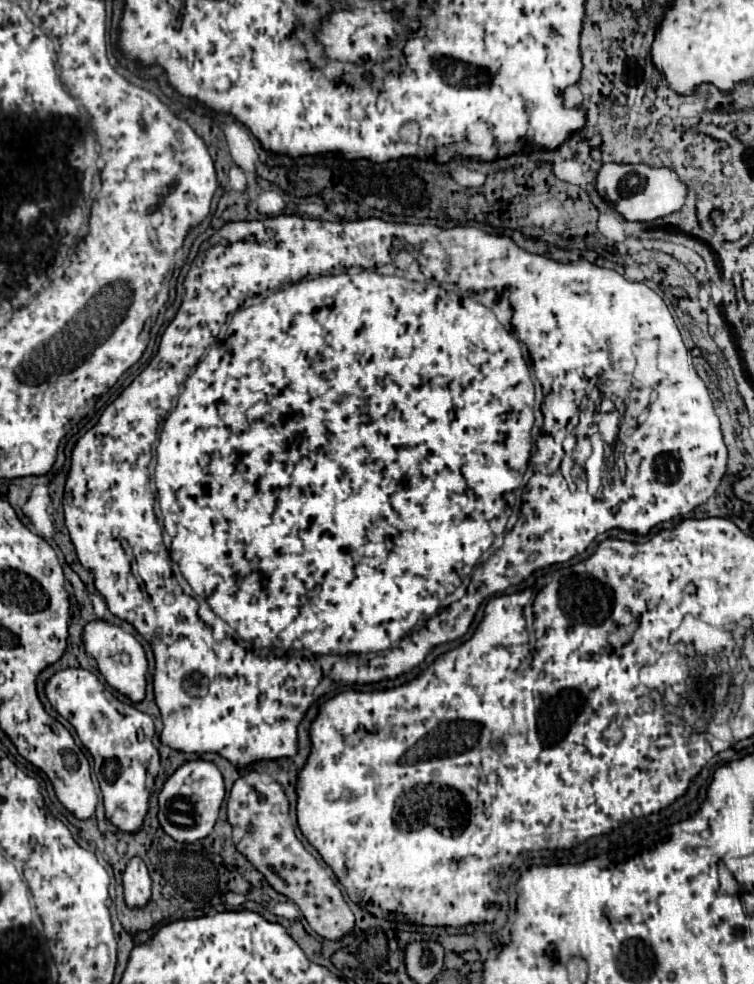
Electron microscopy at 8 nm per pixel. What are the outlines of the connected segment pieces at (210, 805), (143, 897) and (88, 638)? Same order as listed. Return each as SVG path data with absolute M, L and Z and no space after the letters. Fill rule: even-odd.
M206 760L186 762L164 782L158 794L158 822L176 842L196 842L212 832L224 796L224 780L216 764Z
M134 858L128 862L122 876L122 884L124 884L124 902L130 910L144 908L150 902L152 878L146 870L146 864L140 858Z
M92 620L82 630L82 642L84 642L86 656L96 660L98 670L106 678L110 688L128 696L132 702L140 702L144 698L148 662L146 662L144 648L140 646L140 642L132 634L128 634L120 626L108 624L104 620Z

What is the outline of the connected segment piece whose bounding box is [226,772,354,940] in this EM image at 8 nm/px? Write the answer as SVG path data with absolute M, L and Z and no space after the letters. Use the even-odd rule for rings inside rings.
M250 772L242 776L228 796L228 822L244 830L242 840L236 844L238 852L268 880L268 884L298 904L310 928L326 940L340 940L354 928L354 914L342 898L340 888L332 882L326 870L296 838L290 820L290 802L282 786L266 776Z

